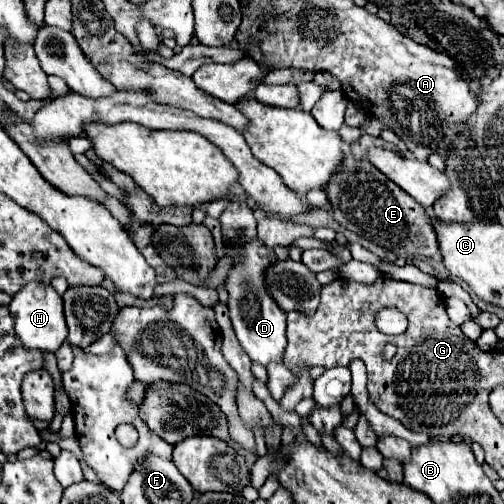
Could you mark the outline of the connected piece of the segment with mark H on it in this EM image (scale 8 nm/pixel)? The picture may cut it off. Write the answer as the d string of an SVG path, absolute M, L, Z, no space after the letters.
M35 282L25 284L25 288L21 288L21 292L13 296L9 310L11 310L11 316L15 318L17 336L25 348L55 352L67 340L67 324L63 318L63 300L51 284L35 284Z

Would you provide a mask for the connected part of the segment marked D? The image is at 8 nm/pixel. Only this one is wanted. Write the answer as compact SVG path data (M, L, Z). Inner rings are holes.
M253 238L251 242L245 244L229 244L225 246L225 254L233 258L233 268L225 278L225 288L229 292L227 298L227 308L229 316L237 334L237 340L241 342L243 350L249 354L251 360L259 364L269 364L271 360L281 358L285 352L285 312L277 308L277 302L269 292L265 292L265 268L273 264L271 250L263 244L263 240Z

